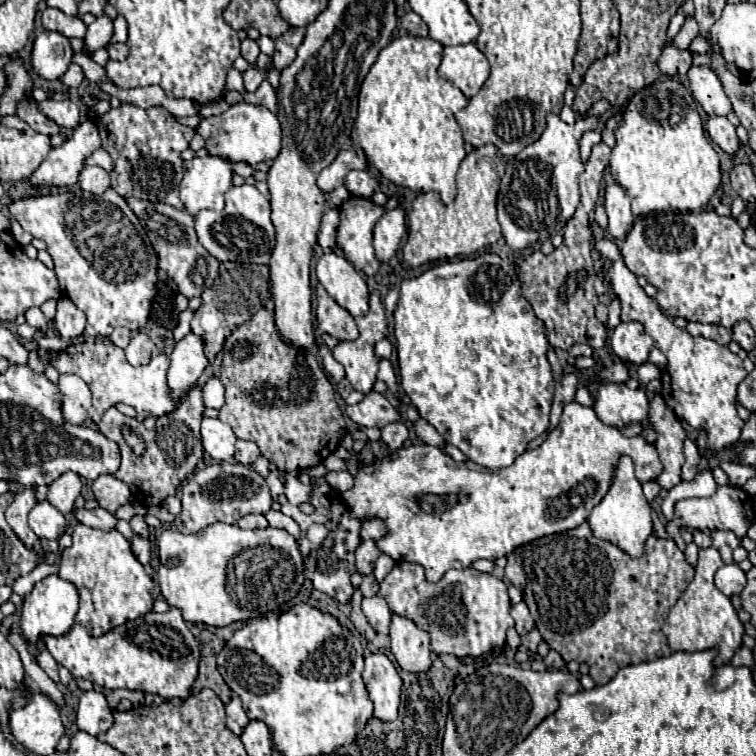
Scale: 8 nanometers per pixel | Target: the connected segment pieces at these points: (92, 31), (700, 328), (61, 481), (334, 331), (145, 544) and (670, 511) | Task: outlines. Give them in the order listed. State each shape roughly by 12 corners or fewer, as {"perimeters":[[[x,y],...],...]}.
{"perimeters":[[[106,15],[86,27],[86,55],[110,43],[112,19]],[[688,323],[690,335],[702,335],[720,345],[732,341],[732,331],[722,325]],[[68,471],[48,485],[48,503],[70,515],[82,481]],[[316,287],[318,329],[338,341],[358,339],[354,317]],[[132,539],[132,551],[142,565],[150,563],[150,541]],[[700,457],[694,481],[680,481],[662,503],[668,521],[674,503],[686,497],[708,497],[718,489],[708,459]]]}

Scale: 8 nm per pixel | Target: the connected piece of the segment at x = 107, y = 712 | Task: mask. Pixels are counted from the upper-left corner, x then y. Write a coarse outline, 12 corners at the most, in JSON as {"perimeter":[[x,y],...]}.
{"perimeter":[[84,691],[76,711],[78,729],[108,731],[114,715],[106,695]]}

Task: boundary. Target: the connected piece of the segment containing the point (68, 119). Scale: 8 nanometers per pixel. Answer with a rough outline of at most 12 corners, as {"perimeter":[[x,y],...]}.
{"perimeter":[[46,99],[40,113],[64,129],[78,127],[80,111],[68,101]]}

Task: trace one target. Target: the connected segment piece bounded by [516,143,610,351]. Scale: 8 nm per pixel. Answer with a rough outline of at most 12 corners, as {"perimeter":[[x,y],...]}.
{"perimeter":[[592,147],[580,203],[550,255],[516,269],[548,341],[604,347],[588,215],[610,147]]}

